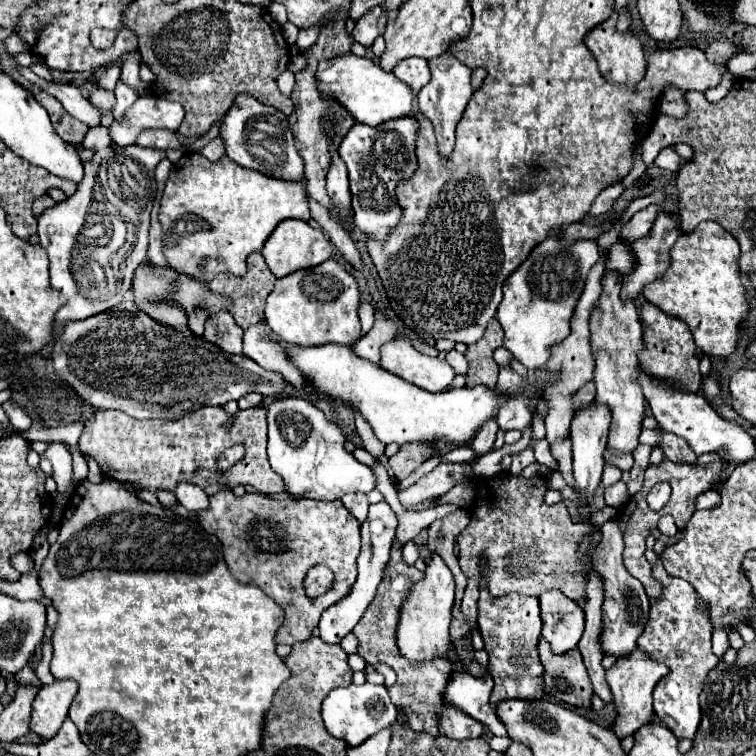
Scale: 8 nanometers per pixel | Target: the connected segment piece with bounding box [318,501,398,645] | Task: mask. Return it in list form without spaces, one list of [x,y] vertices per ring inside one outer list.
[[[386,501],[372,505],[372,515],[368,515],[366,521],[362,523],[362,551],[358,555],[358,579],[356,579],[352,591],[348,593],[348,597],[340,599],[338,603],[334,603],[332,607],[328,607],[322,613],[322,619],[320,619],[322,623],[318,625],[318,629],[320,629],[320,639],[324,639],[324,643],[330,643],[330,645],[340,643],[354,629],[354,625],[360,621],[364,609],[368,607],[368,603],[374,599],[376,587],[382,581],[384,567],[390,559],[390,547],[392,547],[396,527],[398,527],[398,519]]]

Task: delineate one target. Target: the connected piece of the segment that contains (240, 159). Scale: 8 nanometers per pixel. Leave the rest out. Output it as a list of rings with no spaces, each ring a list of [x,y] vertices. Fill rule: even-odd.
[[[238,95],[222,119],[220,139],[224,141],[226,155],[240,167],[260,171],[274,179],[304,183],[304,161],[294,147],[292,133],[288,131],[288,117],[274,107],[262,105],[250,95]]]

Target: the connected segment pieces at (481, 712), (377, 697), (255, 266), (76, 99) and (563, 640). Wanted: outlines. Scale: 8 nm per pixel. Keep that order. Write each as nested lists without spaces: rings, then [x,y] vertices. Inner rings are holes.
[[[486,667],[480,677],[472,677],[470,673],[454,673],[446,687],[446,701],[448,705],[462,709],[476,721],[484,723],[492,735],[504,737],[506,727],[498,721],[494,709],[490,707],[490,691],[492,677]]]
[[[364,683],[364,685],[348,685],[348,687],[332,689],[326,695],[326,699],[322,701],[320,715],[322,715],[324,729],[332,737],[346,741],[348,747],[356,747],[356,745],[364,743],[368,737],[372,737],[378,731],[392,725],[398,717],[398,709],[392,705],[384,685]]]
[[[260,253],[248,255],[246,265],[246,277],[230,277],[226,273],[220,273],[208,283],[210,291],[232,299],[230,311],[242,329],[264,321],[264,301],[276,283],[276,277],[270,273]]]
[[[26,67],[20,71],[20,75],[22,75],[26,81],[30,81],[32,85],[40,87],[42,91],[54,95],[54,97],[64,105],[64,109],[66,109],[72,117],[80,119],[80,121],[86,123],[88,127],[100,125],[100,111],[98,111],[86,97],[82,97],[82,93],[80,93],[78,87],[40,79],[38,75],[34,75],[34,73],[32,73],[30,69],[26,69]]]
[[[544,591],[540,595],[542,609],[542,637],[548,639],[552,651],[566,653],[574,649],[584,633],[584,611],[578,603],[560,591]]]

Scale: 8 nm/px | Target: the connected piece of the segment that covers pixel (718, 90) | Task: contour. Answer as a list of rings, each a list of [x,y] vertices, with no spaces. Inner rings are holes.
[[[726,71],[726,75],[724,75],[724,79],[722,79],[722,83],[718,85],[718,87],[714,87],[714,89],[708,89],[706,93],[704,93],[704,97],[708,99],[708,101],[712,101],[712,103],[716,103],[716,101],[720,101],[728,91],[730,91],[730,87],[732,87],[732,81],[734,81],[734,77]]]

